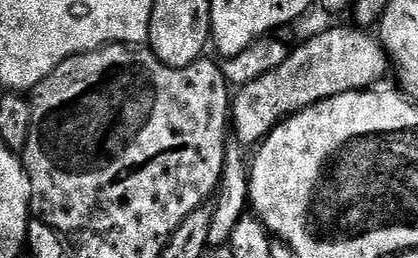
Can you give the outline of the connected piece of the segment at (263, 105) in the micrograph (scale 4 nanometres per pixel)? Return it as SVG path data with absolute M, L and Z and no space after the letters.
M357 26L330 28L306 40L283 64L250 80L232 100L232 132L243 146L261 145L277 124L302 109L345 92L373 89L388 76L385 48Z

